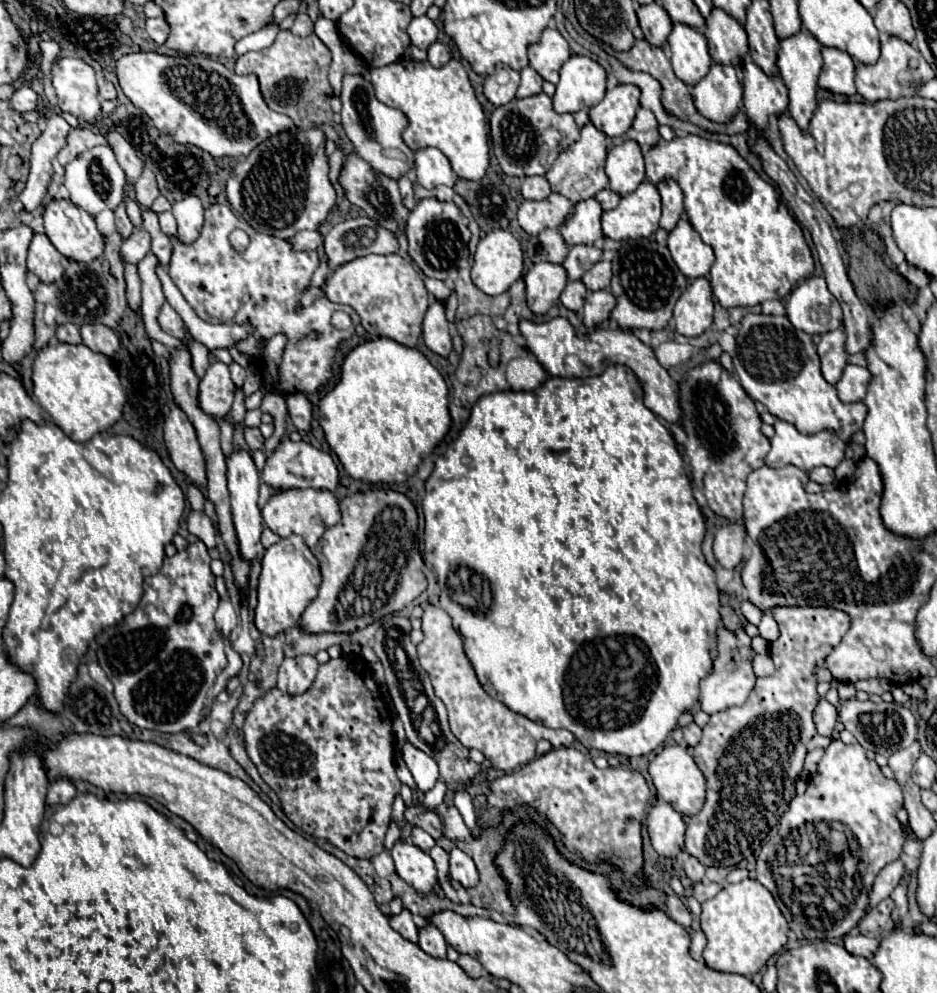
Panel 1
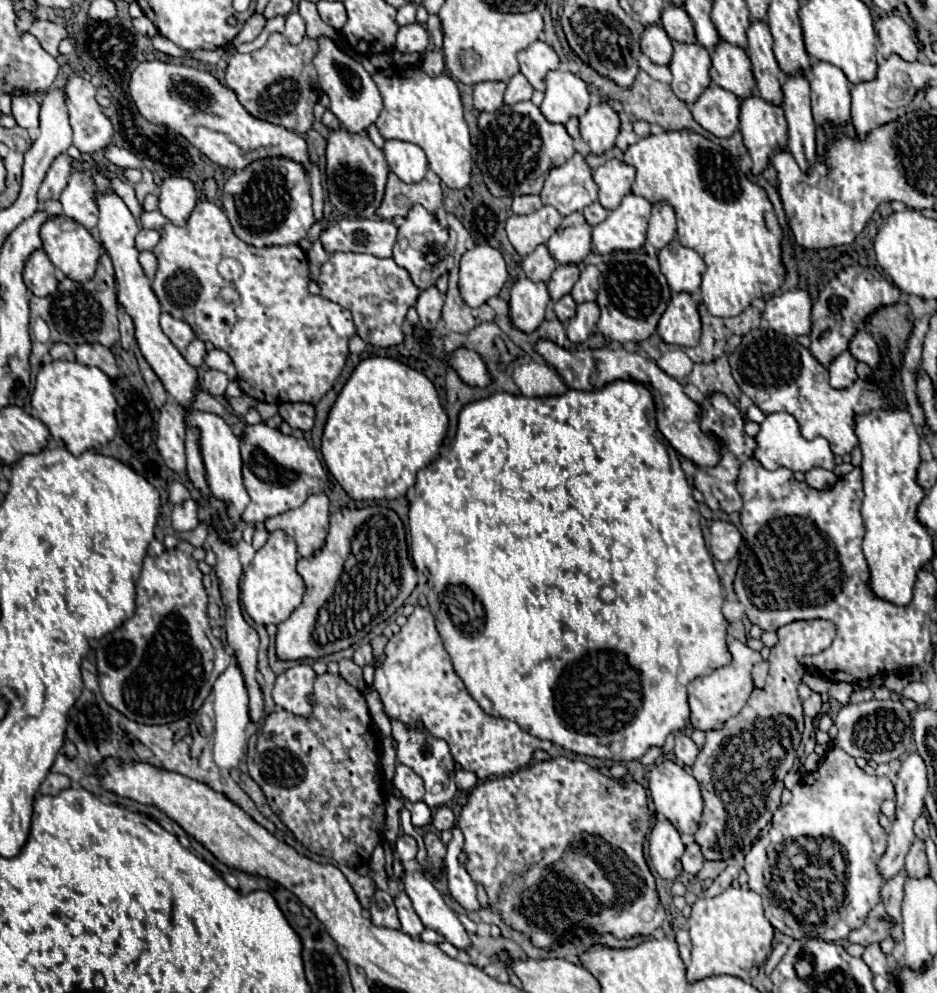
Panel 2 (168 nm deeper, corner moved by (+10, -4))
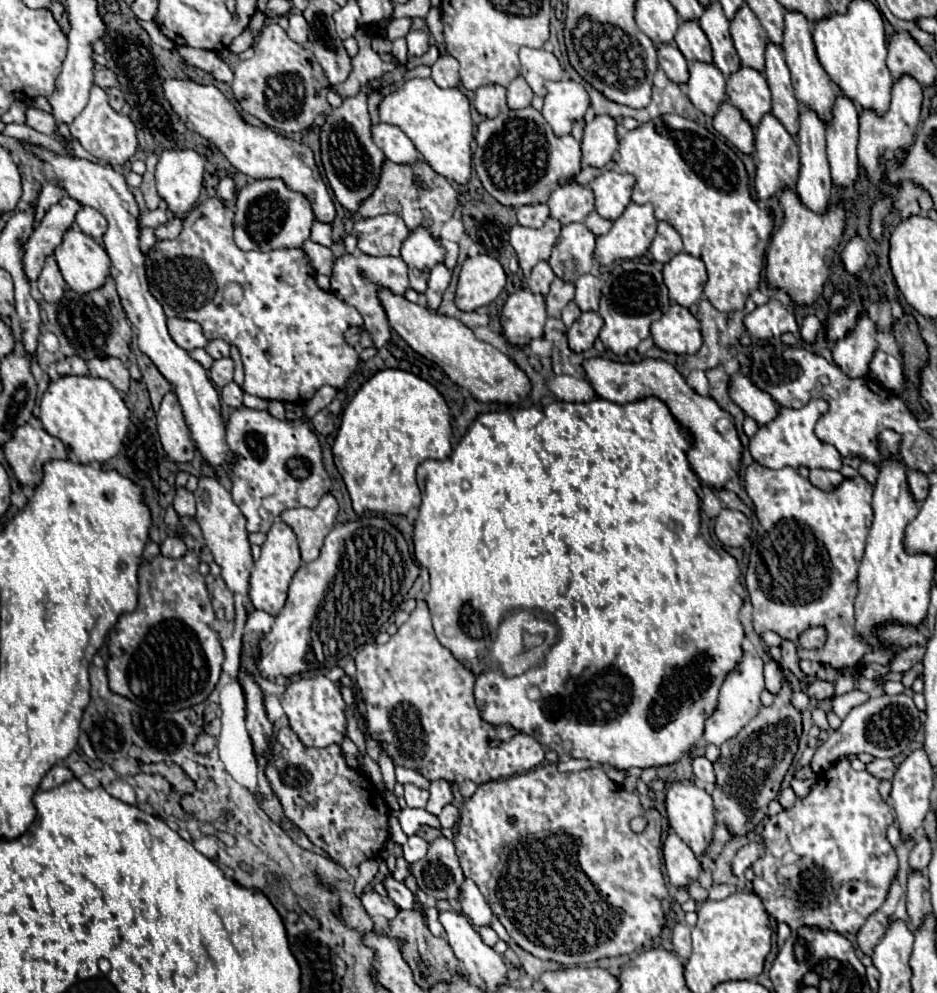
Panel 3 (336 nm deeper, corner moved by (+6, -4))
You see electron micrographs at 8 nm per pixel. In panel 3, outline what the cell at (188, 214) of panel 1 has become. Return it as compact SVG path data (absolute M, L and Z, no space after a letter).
M172 148L160 154L158 166L156 166L158 194L168 202L168 208L174 214L184 216L198 200L200 188L202 188L202 174L204 174L204 158L190 148Z

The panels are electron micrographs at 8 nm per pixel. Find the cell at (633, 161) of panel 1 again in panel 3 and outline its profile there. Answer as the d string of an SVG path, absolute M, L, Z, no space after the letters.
M616 170L602 172L590 184L590 190L594 192L594 200L596 200L596 212L602 218L616 220L630 204L634 182L636 180L632 174L620 174Z

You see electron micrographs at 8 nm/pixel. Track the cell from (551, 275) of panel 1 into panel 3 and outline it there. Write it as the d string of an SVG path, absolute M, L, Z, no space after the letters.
M522 288L506 300L500 312L502 334L510 346L522 348L530 340L544 334L546 318L544 296L532 294L528 288Z

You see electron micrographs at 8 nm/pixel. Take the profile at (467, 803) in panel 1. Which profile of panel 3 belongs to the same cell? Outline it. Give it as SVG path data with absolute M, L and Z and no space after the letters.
M466 878L466 882L462 884L462 892L460 892L460 904L462 904L462 912L470 918L470 922L474 926L490 926L492 924L492 910L488 908L484 896L480 894L478 886Z

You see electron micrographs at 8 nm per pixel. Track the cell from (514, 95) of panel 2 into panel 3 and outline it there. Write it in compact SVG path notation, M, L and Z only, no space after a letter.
M522 76L514 78L506 90L508 90L508 106L510 106L512 110L520 110L520 108L530 106L534 92L532 92L532 88L526 84L526 80L522 80Z

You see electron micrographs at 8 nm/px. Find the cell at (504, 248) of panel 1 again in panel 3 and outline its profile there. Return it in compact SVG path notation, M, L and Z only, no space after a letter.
M492 256L466 258L462 264L458 286L456 286L456 306L464 312L488 306L500 294L506 284L506 274L500 262Z

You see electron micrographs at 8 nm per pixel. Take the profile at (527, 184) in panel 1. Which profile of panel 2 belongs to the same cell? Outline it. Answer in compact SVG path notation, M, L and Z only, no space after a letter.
M528 194L528 196L514 196L514 202L512 202L514 214L530 214L530 212L538 210L540 206L542 206L540 196L534 196L534 194Z

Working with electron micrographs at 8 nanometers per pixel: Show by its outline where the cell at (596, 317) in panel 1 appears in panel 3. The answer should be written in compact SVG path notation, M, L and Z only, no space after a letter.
M584 312L566 332L570 350L572 352L584 352L584 350L592 348L594 340L598 338L602 324L604 324L604 320L596 312Z

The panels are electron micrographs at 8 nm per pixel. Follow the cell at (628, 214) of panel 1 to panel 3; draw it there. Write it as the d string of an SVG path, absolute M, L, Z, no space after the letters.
M630 204L612 224L612 230L596 238L594 258L598 264L614 260L634 260L648 252L656 236L656 218L652 204Z

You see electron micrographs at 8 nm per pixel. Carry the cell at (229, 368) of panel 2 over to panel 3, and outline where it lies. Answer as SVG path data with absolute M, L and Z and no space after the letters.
M220 338L210 340L210 342L208 342L208 346L206 346L204 350L206 350L214 360L224 358L224 356L230 356L230 344L228 344L226 340L220 340Z

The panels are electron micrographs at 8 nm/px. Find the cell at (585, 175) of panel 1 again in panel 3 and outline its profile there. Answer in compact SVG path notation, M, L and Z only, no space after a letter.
M572 180L550 194L548 208L550 216L554 216L562 226L584 222L584 218L594 212L594 194L590 188L584 188Z

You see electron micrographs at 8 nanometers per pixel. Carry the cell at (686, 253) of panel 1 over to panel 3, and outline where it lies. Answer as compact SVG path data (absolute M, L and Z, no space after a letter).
M680 252L664 266L664 284L668 286L668 296L672 302L692 308L702 296L706 266L700 258Z

